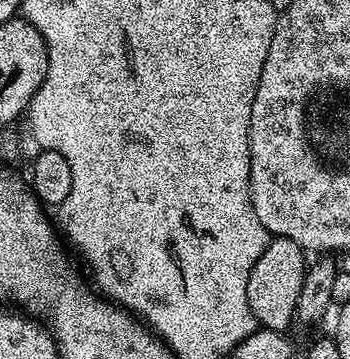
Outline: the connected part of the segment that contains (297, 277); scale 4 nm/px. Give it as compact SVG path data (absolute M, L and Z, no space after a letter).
M272 237L266 251L254 263L254 271L250 271L250 283L246 283L246 299L250 303L250 311L254 311L257 322L265 329L287 330L287 325L294 321L296 304L302 291L306 270L305 250L300 248L294 239Z

